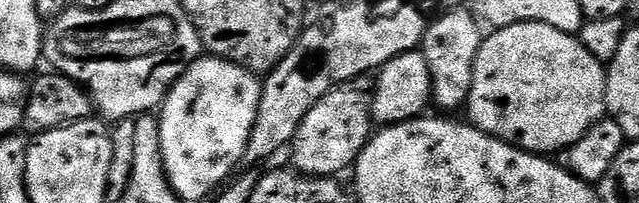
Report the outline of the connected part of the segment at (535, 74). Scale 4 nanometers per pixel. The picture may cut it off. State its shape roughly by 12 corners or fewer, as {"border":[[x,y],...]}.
{"border":[[550,24],[491,31],[471,125],[556,156],[606,116],[606,66]]}

